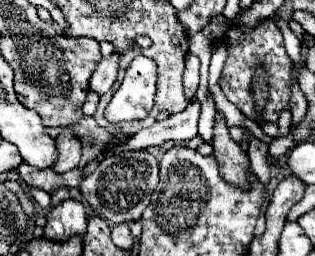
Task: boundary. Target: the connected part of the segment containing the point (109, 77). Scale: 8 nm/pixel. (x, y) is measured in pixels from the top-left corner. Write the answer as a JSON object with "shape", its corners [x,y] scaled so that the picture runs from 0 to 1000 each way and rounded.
{"shape":[[[352,215],[346,230],[321,230],[321,246],[308,254],[283,316],[283,348],[321,379],[352,348],[365,309],[371,309],[371,215]]]}

